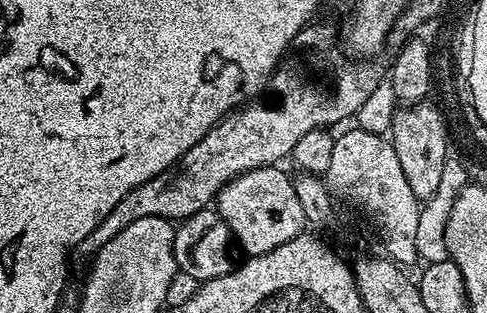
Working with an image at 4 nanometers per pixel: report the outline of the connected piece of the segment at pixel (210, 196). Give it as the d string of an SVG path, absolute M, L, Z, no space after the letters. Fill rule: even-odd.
M306 26L297 35L296 43L302 44L305 52L300 46L294 47L286 52L285 57L279 61L277 69L273 71L273 79L269 82L268 91L273 92L273 96L277 100L254 98L226 114L214 128L207 130L207 134L203 134L203 138L199 138L199 142L195 142L195 146L191 146L191 150L187 150L187 154L183 154L183 158L178 160L173 167L168 168L163 174L155 174L155 178L143 182L143 186L135 186L135 190L131 190L131 194L127 194L127 198L119 198L115 210L111 210L111 214L107 214L107 218L100 220L95 226L95 230L91 234L87 234L87 238L83 238L83 242L79 242L79 246L75 250L76 255L81 255L85 262L92 261L98 250L107 242L111 242L111 238L115 238L115 234L119 234L127 226L139 222L139 218L163 218L170 222L186 220L191 214L210 207L216 201L217 194L223 185L228 184L236 176L242 176L244 172L250 172L256 168L280 165L284 156L285 159L292 157L295 142L299 142L299 138L303 138L303 134L328 129L333 126L329 124L337 124L340 120L347 119L348 116L349 119L356 117L363 102L370 98L375 89L380 86L383 75L373 65L373 62L329 64L329 32L325 28L313 27ZM305 60L309 63L311 75L333 76L333 88L305 88Z

